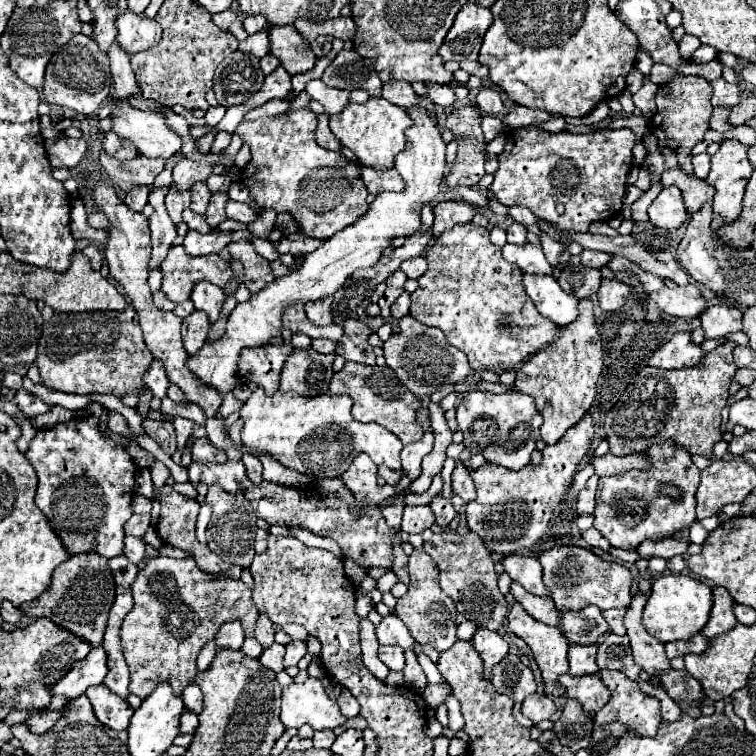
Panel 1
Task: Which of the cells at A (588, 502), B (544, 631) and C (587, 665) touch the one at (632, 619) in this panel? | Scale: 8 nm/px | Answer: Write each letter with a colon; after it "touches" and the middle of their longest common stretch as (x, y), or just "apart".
A: apart
B: apart
C: apart

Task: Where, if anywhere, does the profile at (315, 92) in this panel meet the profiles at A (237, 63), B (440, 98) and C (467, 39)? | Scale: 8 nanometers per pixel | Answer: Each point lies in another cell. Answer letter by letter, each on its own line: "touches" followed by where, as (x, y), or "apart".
A: apart
B: apart
C: apart

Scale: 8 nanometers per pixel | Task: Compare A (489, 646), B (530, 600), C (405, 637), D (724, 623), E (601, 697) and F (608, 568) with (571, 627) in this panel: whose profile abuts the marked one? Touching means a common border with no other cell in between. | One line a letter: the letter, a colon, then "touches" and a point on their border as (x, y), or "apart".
A: apart
B: touches (558, 617)
C: apart
D: apart
E: apart
F: touches (582, 608)

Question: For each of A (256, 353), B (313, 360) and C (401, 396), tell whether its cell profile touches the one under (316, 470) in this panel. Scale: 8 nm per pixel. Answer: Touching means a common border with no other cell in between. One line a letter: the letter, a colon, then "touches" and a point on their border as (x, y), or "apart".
A: touches (266, 393)
B: touches (303, 394)
C: touches (368, 421)

